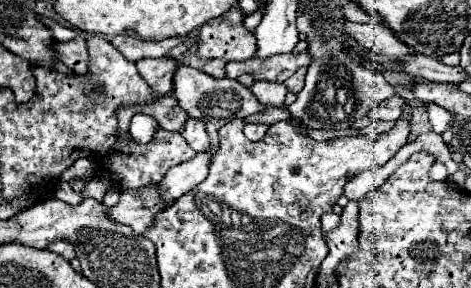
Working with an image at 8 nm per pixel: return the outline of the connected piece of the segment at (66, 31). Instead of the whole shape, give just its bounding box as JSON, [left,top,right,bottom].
[46,18,76,42]

